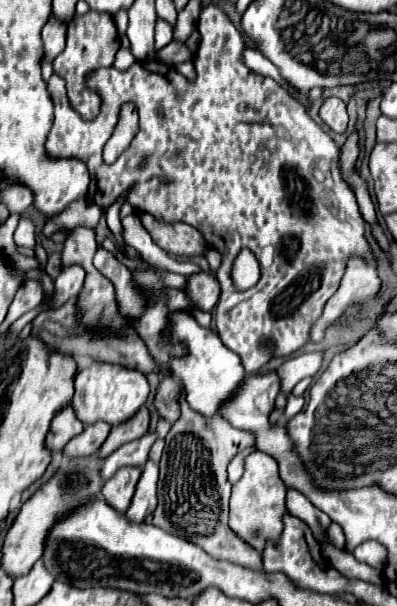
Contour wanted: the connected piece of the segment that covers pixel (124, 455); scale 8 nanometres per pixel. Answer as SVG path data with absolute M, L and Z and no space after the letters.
M149 431L145 433L143 437L139 437L137 441L131 441L131 443L125 443L121 445L117 451L113 451L105 461L103 461L103 479L111 479L113 473L119 469L119 467L125 467L125 465L133 465L133 467L143 467L145 461L147 461L147 455L149 455L149 449L151 445L155 443L157 439L157 433L155 431Z

